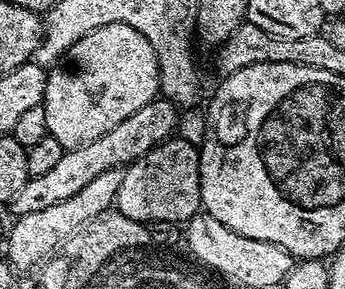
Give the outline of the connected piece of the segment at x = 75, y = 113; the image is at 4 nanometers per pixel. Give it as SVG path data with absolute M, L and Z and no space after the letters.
M106 24L82 36L63 61L48 70L42 103L46 128L65 150L73 150L106 136L110 128L122 124L138 108L146 108L159 94L160 69L150 40L134 32L130 24Z

